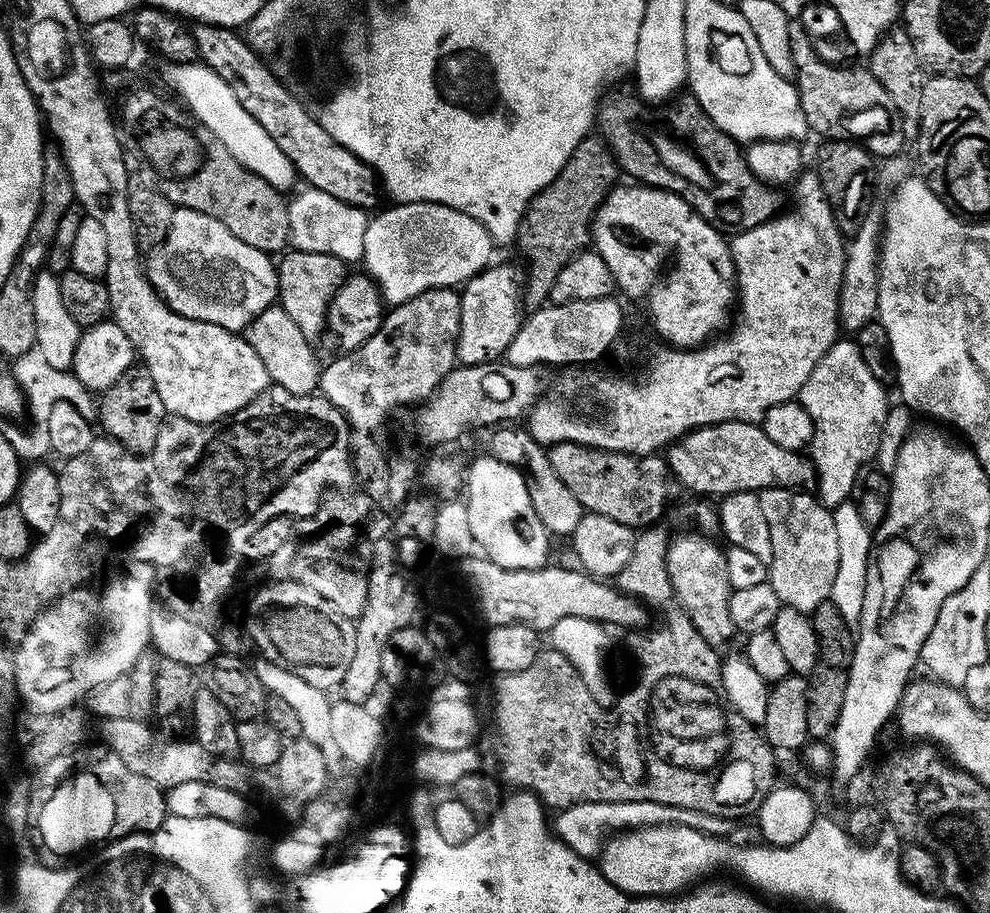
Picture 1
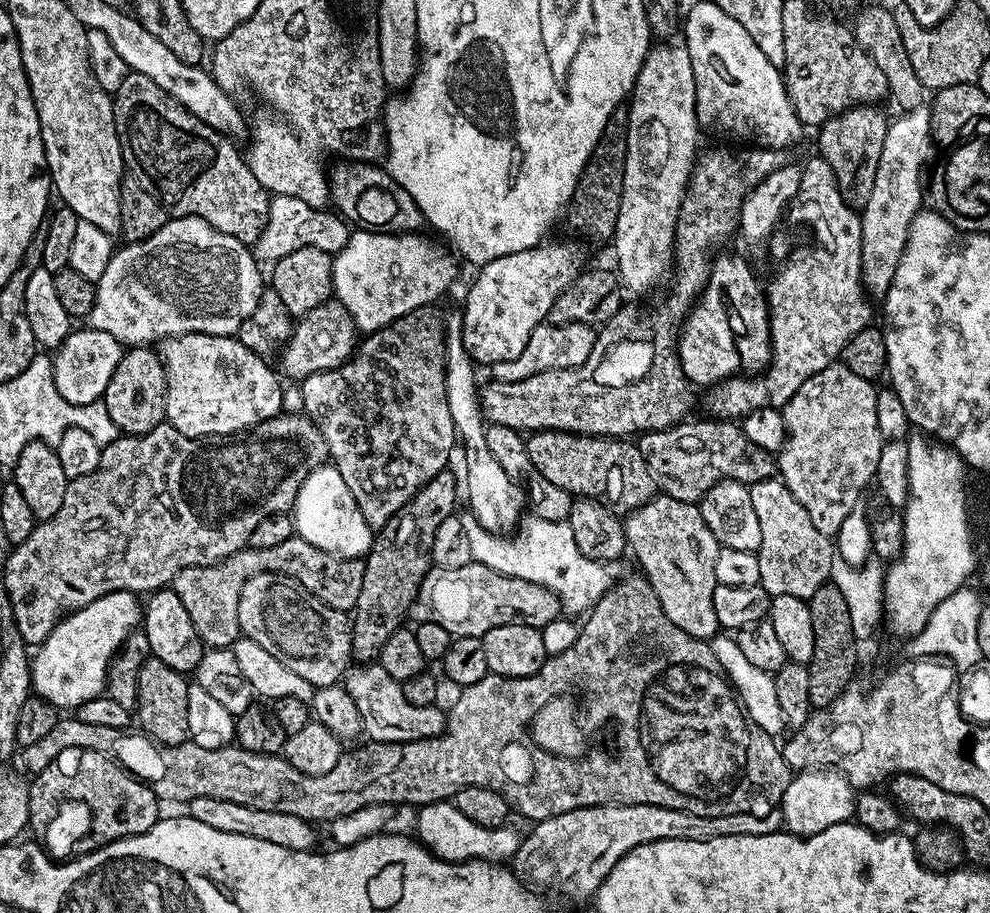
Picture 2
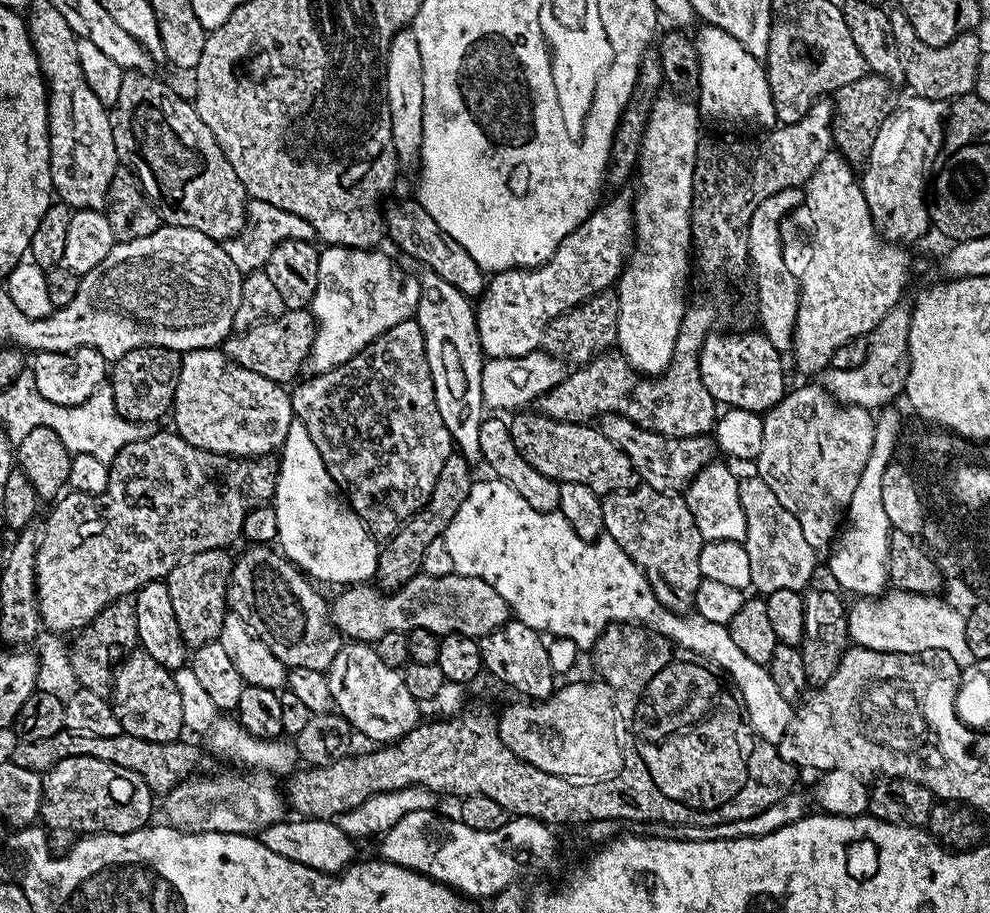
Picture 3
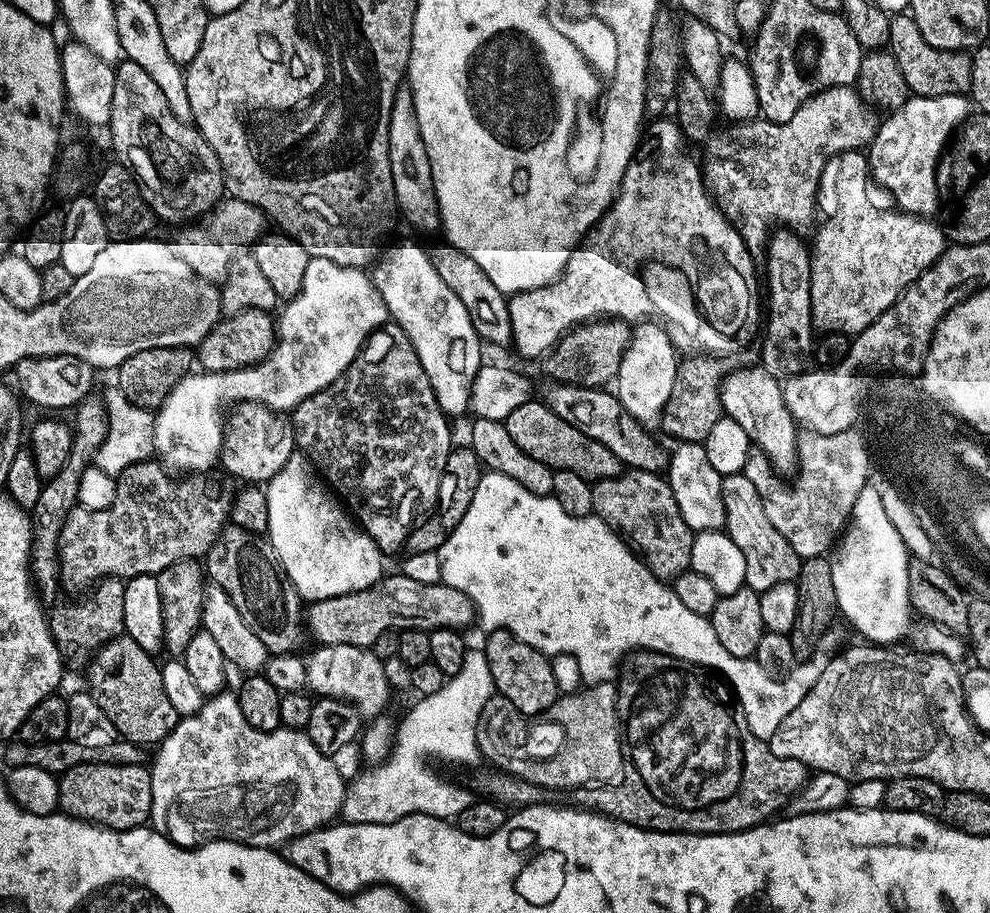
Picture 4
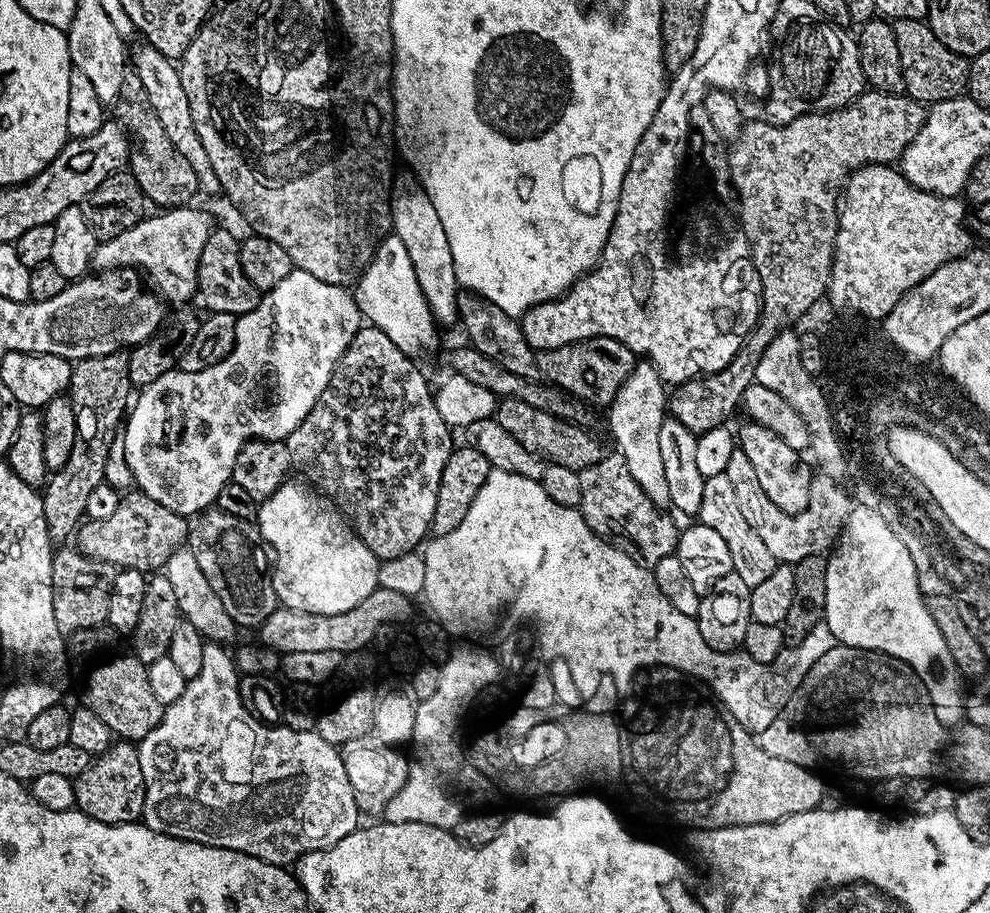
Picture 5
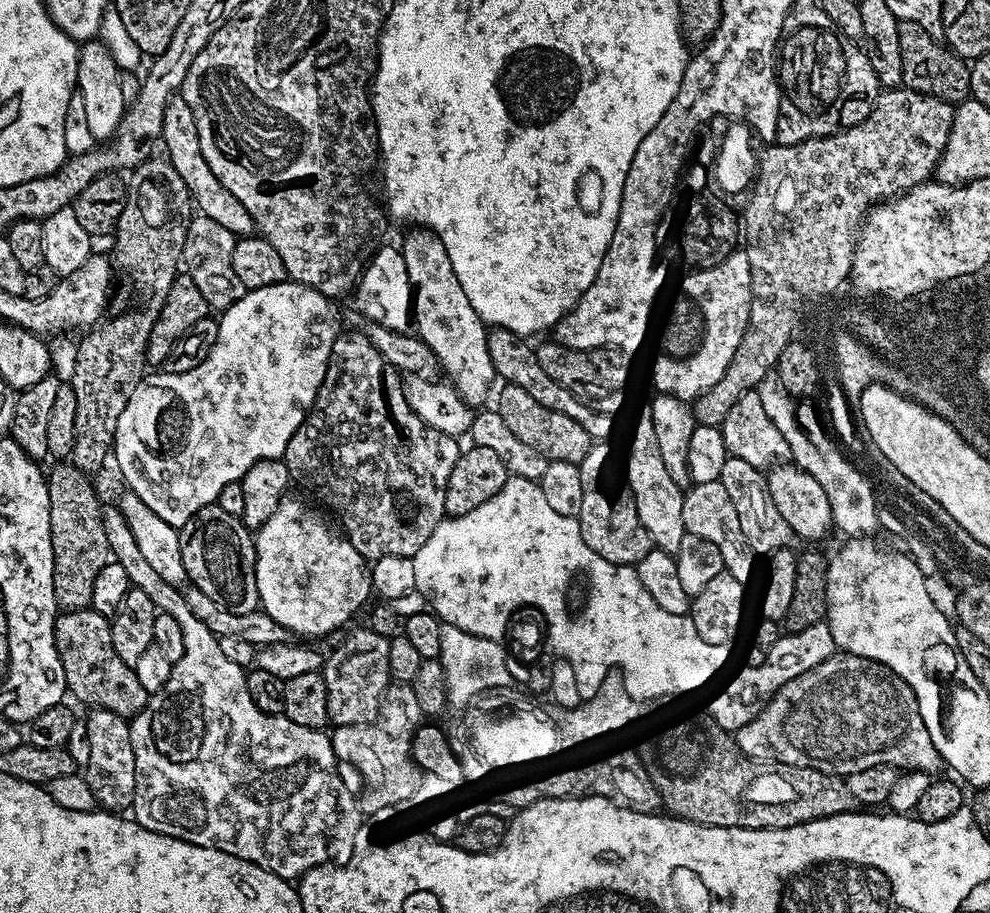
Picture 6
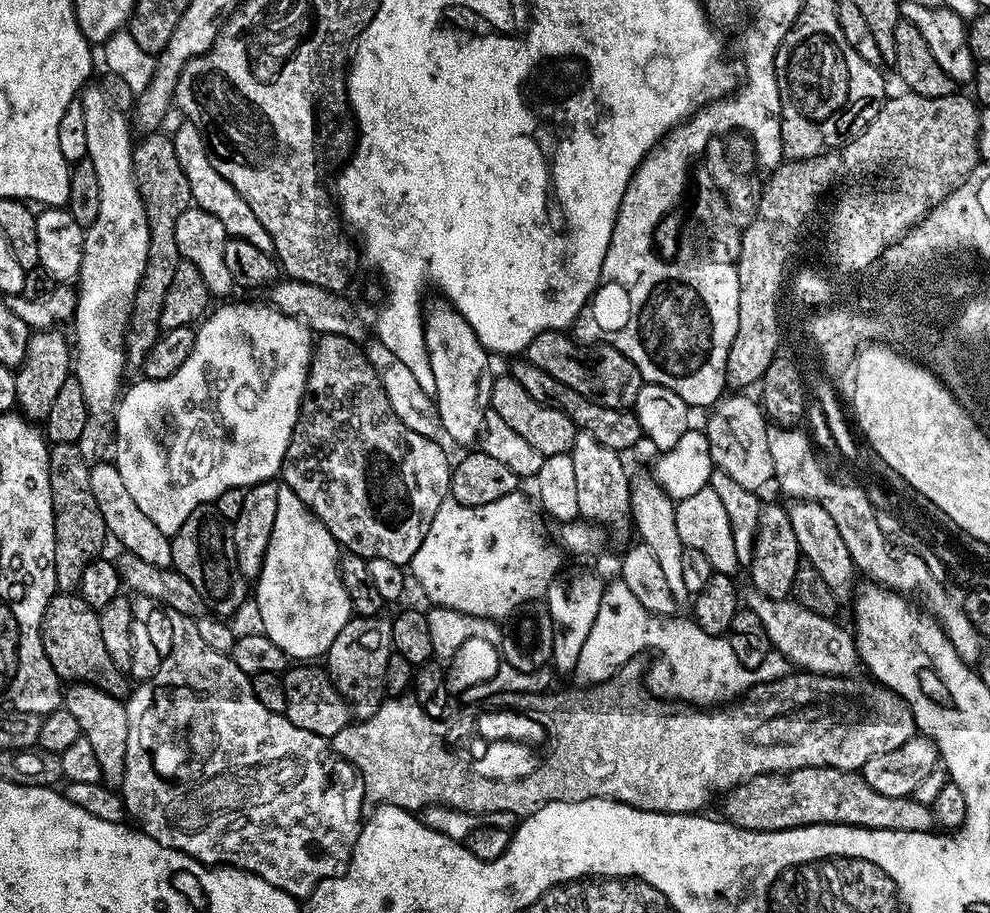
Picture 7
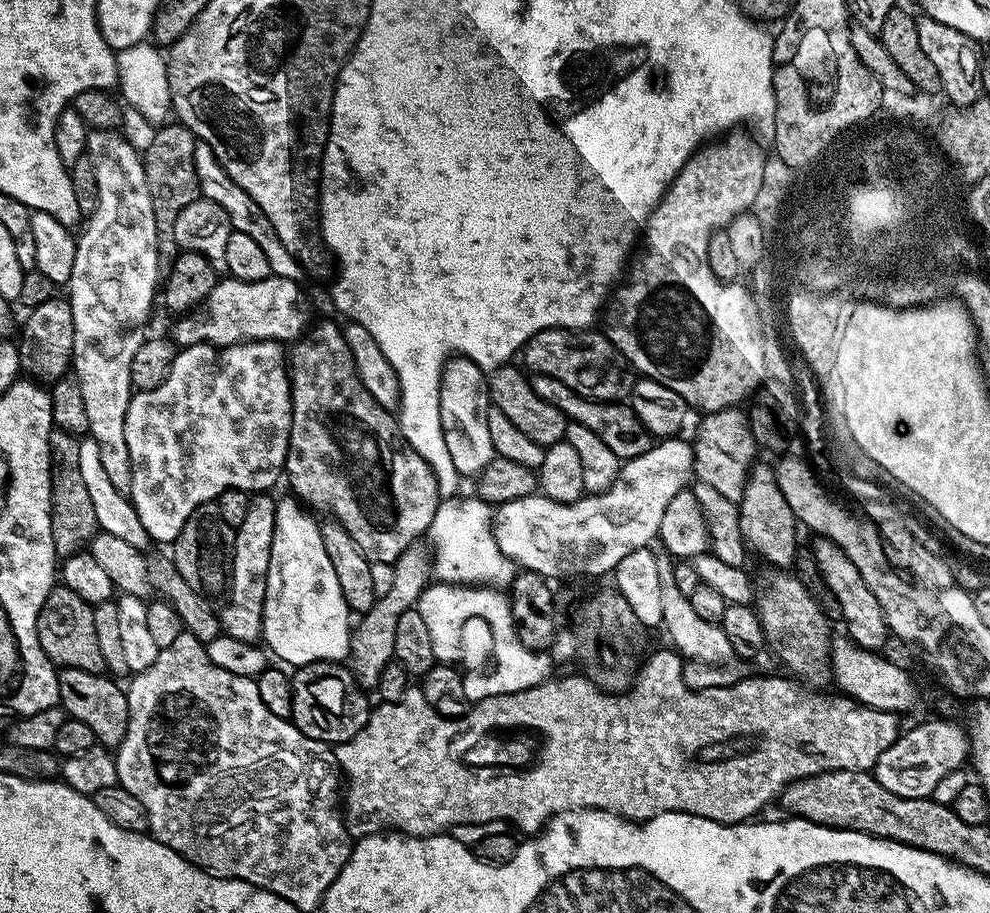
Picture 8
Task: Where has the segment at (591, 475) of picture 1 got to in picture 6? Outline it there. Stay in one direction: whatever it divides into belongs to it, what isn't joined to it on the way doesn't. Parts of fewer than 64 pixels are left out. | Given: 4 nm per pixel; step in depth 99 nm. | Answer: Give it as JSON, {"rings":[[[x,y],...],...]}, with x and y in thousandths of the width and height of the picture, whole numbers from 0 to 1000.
{"rings":[[[510,419],[508,424],[499,447],[507,453],[511,467],[525,483],[539,488],[539,493],[543,493],[543,497],[547,497],[552,503],[564,506],[585,509],[588,502],[596,497],[600,483],[596,475],[592,475],[592,471],[588,471],[588,467],[584,467],[584,462],[580,462],[580,458],[572,458],[572,453],[563,453],[560,449],[546,445],[544,440],[539,440],[539,435],[531,432],[527,423]]]}

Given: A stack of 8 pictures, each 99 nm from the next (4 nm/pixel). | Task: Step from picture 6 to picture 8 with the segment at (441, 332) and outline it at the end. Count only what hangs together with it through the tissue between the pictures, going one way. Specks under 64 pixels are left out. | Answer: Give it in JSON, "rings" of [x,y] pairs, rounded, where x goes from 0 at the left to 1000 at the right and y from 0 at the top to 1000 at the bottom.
{"rings":[[[458,392],[452,395],[444,419],[444,461],[446,475],[451,480],[451,493],[455,493],[455,502],[466,522],[484,521],[501,499],[495,484],[495,467],[491,467],[494,446],[491,409],[477,394]]]}

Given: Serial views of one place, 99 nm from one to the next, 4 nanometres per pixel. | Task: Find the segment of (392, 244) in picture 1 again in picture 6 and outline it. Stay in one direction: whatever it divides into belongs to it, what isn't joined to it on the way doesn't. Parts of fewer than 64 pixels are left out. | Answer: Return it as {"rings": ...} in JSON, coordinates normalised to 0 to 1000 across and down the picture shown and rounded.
{"rings":[[[292,306],[277,313],[265,313],[247,319],[246,324],[240,326],[240,331],[225,338],[223,346],[226,347],[221,347],[220,350],[222,360],[218,377],[209,392],[200,401],[196,401],[196,405],[188,410],[172,410],[165,405],[158,405],[155,406],[158,407],[155,412],[154,409],[146,411],[145,415],[139,418],[139,427],[131,432],[131,440],[127,440],[127,449],[123,449],[123,458],[119,458],[117,468],[115,504],[117,499],[117,508],[121,512],[126,528],[129,529],[126,530],[128,538],[139,541],[139,545],[143,545],[143,550],[147,551],[160,567],[164,567],[166,572],[182,581],[194,570],[200,559],[206,558],[208,553],[217,552],[220,541],[224,541],[224,537],[230,530],[242,527],[248,519],[248,515],[253,515],[253,510],[266,504],[284,503],[293,480],[301,471],[301,467],[305,467],[308,456],[314,449],[321,427],[325,423],[325,414],[331,404],[333,383],[341,367],[339,342],[335,338],[335,333],[336,330],[332,325],[317,318],[312,311],[300,311],[298,307]]]}

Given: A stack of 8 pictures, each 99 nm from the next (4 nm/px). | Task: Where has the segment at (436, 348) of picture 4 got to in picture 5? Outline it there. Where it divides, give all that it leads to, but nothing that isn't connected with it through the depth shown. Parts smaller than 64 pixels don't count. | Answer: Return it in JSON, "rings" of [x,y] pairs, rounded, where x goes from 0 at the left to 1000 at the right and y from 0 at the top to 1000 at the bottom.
{"rings":[[[398,256],[384,266],[372,295],[366,299],[358,315],[360,333],[365,347],[375,358],[386,361],[402,383],[413,388],[432,386],[440,377],[442,352],[422,311],[414,278]]]}

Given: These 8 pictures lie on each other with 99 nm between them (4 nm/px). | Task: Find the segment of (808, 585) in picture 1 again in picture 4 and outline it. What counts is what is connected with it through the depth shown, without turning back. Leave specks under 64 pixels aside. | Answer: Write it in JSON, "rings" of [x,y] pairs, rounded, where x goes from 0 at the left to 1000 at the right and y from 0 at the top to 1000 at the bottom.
{"rings":[[[743,517],[739,521],[730,522],[729,550],[731,551],[731,578],[733,584],[745,598],[745,601],[749,602],[749,608],[754,613],[753,641],[762,648],[770,650],[778,646],[778,642],[803,636],[808,630],[810,610],[798,598],[798,594],[794,594],[794,589],[790,589],[790,585],[786,585],[786,581],[782,581],[782,576],[774,567],[770,548],[762,528],[758,528],[758,524],[754,524],[751,517]]]}

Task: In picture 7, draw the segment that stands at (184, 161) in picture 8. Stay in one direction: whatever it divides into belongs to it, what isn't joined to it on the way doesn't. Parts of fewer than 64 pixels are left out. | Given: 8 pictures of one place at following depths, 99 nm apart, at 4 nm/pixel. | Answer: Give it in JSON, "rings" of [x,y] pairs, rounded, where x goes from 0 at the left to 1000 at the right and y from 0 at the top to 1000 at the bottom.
{"rings":[[[159,142],[146,148],[145,154],[138,157],[133,164],[135,195],[141,209],[141,216],[147,230],[149,251],[152,252],[152,274],[149,290],[141,306],[137,324],[133,327],[133,343],[129,345],[129,363],[125,365],[125,384],[130,404],[144,404],[147,388],[152,388],[152,379],[162,368],[162,345],[164,331],[168,326],[168,318],[172,318],[172,309],[176,306],[176,296],[180,296],[184,284],[180,274],[176,250],[180,243],[180,234],[184,234],[194,223],[192,199],[188,199],[188,191],[184,191],[184,182],[180,182],[180,169],[176,169],[176,156],[173,148]]]}

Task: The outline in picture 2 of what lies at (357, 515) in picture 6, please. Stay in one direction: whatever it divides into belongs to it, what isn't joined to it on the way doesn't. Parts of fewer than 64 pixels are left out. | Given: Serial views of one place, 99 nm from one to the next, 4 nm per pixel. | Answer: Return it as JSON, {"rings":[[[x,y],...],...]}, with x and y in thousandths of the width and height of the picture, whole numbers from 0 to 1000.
{"rings":[[[436,335],[414,340],[414,344],[369,367],[348,399],[332,407],[313,410],[302,422],[306,450],[323,469],[334,507],[341,519],[345,519],[349,532],[354,532],[354,541],[358,541],[366,567],[370,567],[377,581],[383,581],[402,558],[410,554],[416,542],[430,532],[438,519],[454,512],[457,490],[463,486],[448,422],[451,355],[440,340]]]}

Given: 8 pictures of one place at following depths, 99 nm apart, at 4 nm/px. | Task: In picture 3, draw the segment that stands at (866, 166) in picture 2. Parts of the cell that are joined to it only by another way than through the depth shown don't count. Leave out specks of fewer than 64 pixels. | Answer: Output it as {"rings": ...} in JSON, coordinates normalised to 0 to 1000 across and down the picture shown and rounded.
{"rings":[[[874,81],[867,90],[859,90],[859,94],[851,94],[842,103],[840,120],[840,156],[843,165],[855,173],[862,182],[877,179],[879,164],[883,164],[883,151],[887,151],[887,142],[891,142],[891,134],[899,129],[899,125],[907,113],[906,93],[895,85]]]}

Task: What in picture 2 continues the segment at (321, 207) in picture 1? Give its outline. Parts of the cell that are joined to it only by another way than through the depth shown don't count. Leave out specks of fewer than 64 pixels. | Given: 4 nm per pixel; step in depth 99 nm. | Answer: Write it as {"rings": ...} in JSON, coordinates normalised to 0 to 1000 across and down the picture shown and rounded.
{"rings":[[[275,215],[271,221],[271,242],[254,274],[263,287],[284,285],[289,278],[297,278],[297,274],[305,274],[305,269],[317,269],[338,278],[347,273],[353,257],[353,246],[338,231],[318,228],[305,221],[305,217]]]}

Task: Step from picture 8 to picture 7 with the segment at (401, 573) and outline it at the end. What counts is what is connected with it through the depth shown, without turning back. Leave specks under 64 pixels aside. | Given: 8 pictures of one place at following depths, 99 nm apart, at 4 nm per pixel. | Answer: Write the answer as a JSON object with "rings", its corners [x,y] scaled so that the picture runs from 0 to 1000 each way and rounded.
{"rings":[[[385,673],[378,676],[357,674],[355,679],[341,690],[341,699],[329,715],[329,735],[337,747],[341,760],[351,769],[355,783],[360,786],[376,784],[390,766],[388,744],[391,726],[398,715],[396,705],[397,680]]]}

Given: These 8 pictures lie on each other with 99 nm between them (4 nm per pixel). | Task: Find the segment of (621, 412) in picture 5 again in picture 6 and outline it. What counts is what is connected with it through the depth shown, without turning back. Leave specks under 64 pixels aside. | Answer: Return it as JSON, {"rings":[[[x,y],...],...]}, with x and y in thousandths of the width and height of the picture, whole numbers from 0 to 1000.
{"rings":[[[651,449],[642,456],[638,474],[634,478],[634,513],[632,508],[632,533],[640,545],[644,567],[659,589],[660,597],[671,605],[682,607],[693,586],[689,572],[689,550],[692,536],[677,524],[665,494],[665,480],[661,480],[661,462],[658,450]]]}

